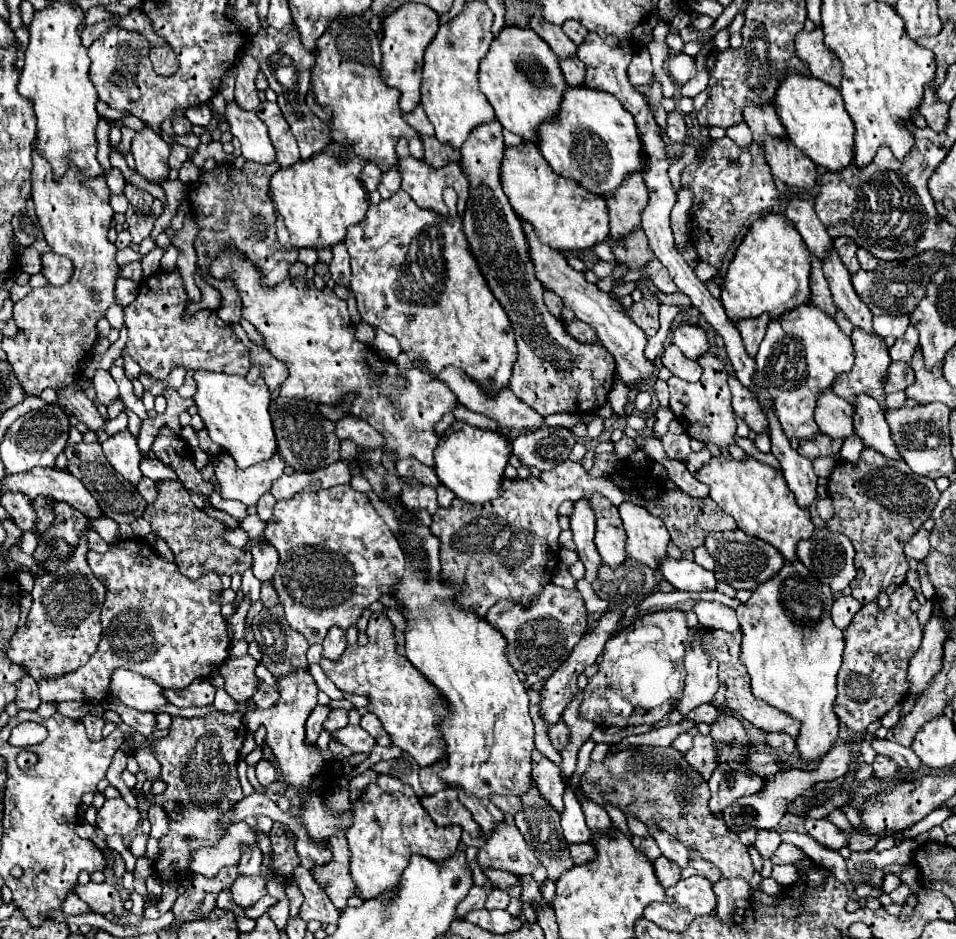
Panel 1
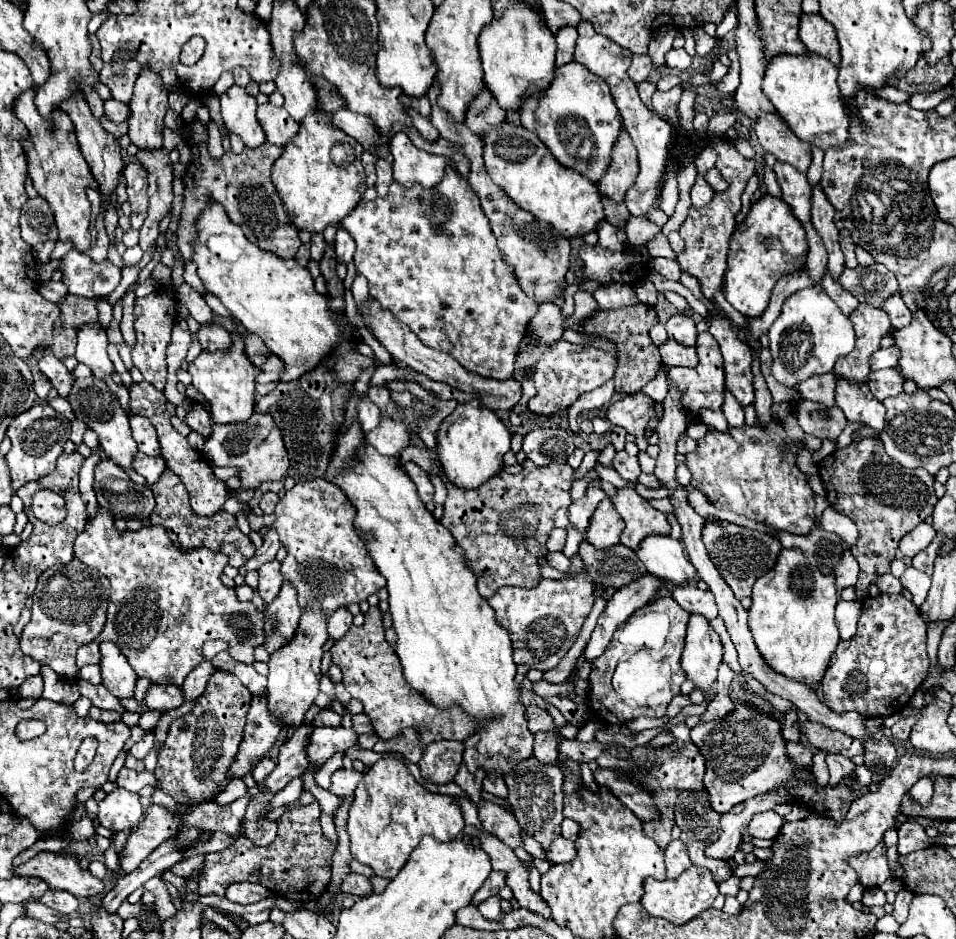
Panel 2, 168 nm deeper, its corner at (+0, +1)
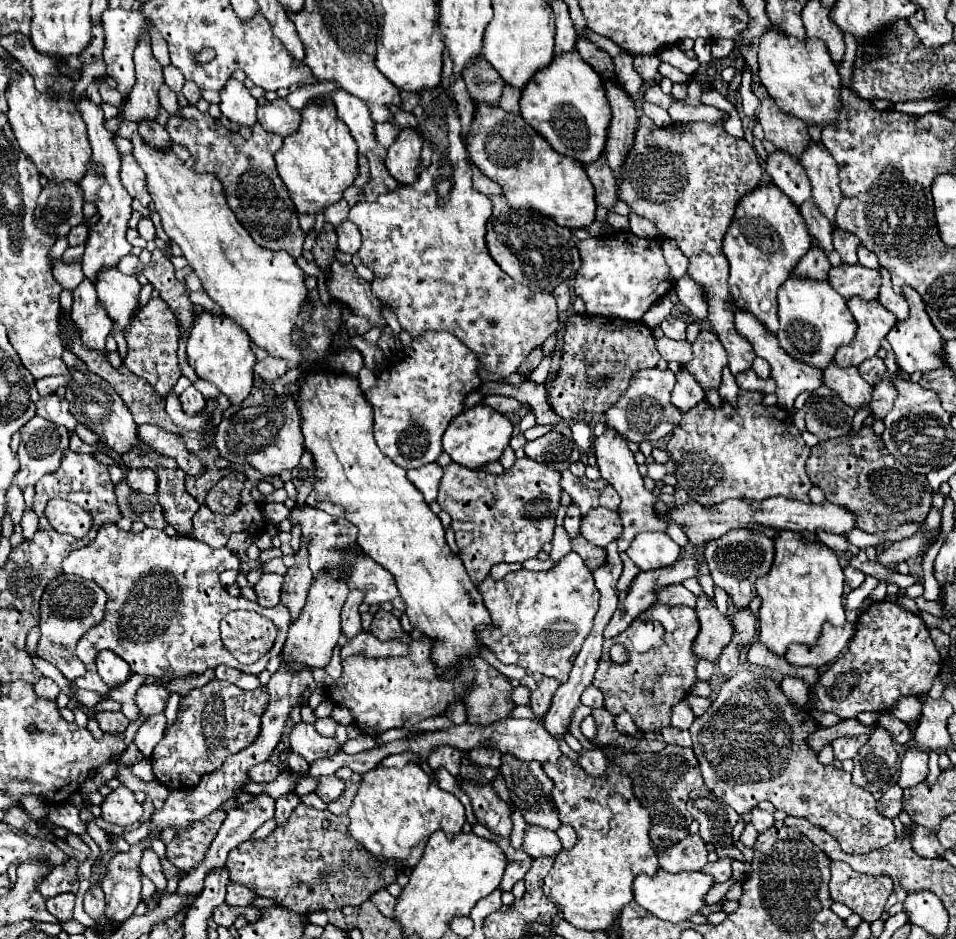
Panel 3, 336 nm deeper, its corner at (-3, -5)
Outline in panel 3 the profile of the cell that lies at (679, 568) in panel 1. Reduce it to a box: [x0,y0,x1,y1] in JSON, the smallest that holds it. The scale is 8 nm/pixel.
[626,532,680,570]

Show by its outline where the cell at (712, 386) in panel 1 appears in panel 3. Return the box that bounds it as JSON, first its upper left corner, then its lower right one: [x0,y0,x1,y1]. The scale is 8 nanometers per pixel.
[686,330,726,390]

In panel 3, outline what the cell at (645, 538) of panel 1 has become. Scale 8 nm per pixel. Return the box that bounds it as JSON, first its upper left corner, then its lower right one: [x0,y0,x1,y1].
[594,428,668,552]

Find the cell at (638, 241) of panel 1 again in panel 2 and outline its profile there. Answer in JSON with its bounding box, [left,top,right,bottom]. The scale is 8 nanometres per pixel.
[601,194,631,228]

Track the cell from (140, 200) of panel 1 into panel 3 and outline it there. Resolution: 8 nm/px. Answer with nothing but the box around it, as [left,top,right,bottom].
[120,156,150,206]

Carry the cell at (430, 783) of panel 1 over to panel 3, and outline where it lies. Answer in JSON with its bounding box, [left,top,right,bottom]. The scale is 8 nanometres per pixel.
[428,746,462,776]

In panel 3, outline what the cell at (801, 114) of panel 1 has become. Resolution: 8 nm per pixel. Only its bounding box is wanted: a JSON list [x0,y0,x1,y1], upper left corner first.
[758,26,840,126]

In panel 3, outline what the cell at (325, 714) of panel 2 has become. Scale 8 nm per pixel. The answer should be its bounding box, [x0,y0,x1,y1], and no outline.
[314,718,338,736]

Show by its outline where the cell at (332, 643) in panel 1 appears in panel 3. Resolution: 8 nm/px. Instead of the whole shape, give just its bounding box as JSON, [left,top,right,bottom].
[342,590,362,640]

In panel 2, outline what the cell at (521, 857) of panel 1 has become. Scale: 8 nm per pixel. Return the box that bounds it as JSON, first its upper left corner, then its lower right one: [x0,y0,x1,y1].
[477,802,523,848]

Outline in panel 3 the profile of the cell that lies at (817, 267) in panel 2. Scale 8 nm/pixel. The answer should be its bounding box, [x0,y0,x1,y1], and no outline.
[800,200,834,256]

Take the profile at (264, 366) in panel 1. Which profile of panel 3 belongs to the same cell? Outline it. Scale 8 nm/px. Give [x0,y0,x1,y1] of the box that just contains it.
[254,356,288,382]

